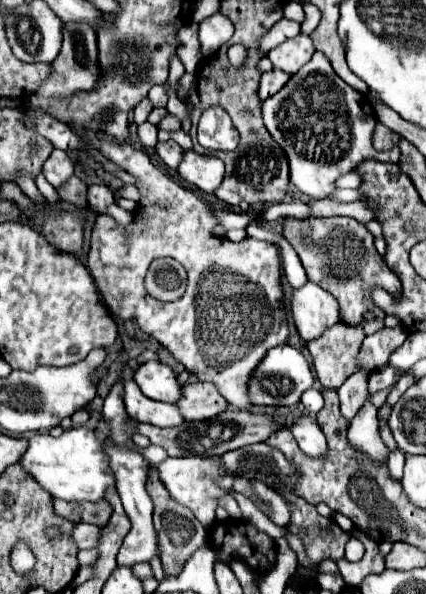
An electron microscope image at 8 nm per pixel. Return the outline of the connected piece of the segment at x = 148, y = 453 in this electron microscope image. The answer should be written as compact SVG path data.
M132 441L131 444L129 444L129 446L131 446L131 448L135 448L135 450L139 450L139 452L141 452L141 454L143 454L143 456L145 456L145 458L147 458L147 460L149 460L149 462L153 464L153 466L155 466L155 464L159 464L161 460L165 460L165 458L167 458L167 452L165 452L165 450L161 448L161 446L137 448L137 446L135 446L135 444Z

